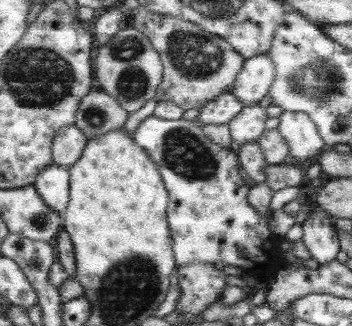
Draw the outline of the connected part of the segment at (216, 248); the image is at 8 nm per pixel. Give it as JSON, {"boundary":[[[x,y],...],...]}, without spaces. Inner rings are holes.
{"boundary":[[[151,115],[139,124],[132,137],[157,164],[167,189],[169,205],[166,216],[177,266],[193,262],[213,265],[222,262],[225,265],[238,267],[259,279],[263,278],[265,283],[269,283],[276,270],[287,264],[280,254],[281,239],[271,233],[267,218],[258,215],[247,202],[247,194],[251,186],[239,173],[240,163],[235,151],[215,144],[195,120],[189,121],[183,117],[177,120],[163,120]]]}

